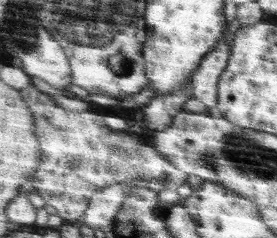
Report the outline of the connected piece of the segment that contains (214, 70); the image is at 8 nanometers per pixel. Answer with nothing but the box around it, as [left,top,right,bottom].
[191,35,230,113]

